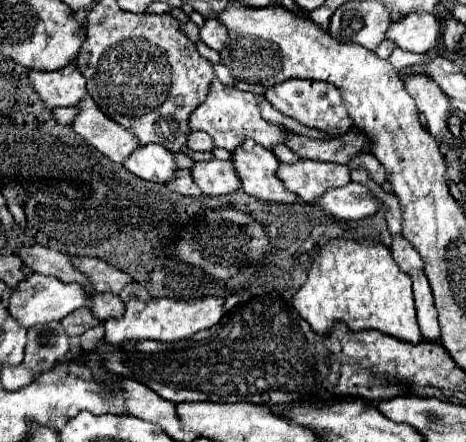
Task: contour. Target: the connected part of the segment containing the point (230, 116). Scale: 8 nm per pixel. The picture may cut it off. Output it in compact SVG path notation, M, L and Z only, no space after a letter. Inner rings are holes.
M215 78L209 86L207 100L189 118L189 126L191 126L191 130L207 132L213 138L217 148L225 148L229 152L233 152L245 140L253 140L271 150L275 144L285 144L287 128L269 124L267 120L263 120L261 110L259 110L259 104L263 100L265 100L263 94L251 94L251 92L237 90L237 88L227 88L227 86L221 86L221 82L217 82L217 78Z

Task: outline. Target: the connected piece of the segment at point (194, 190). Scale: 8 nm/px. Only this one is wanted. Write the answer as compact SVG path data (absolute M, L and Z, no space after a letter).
M179 170L177 178L173 180L173 184L167 186L171 192L183 194L183 196L201 196L199 186L193 182L193 176L189 170Z

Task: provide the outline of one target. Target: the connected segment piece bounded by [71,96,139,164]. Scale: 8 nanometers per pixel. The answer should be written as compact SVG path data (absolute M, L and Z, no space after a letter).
M89 96L79 102L79 110L79 116L71 124L73 130L103 156L121 164L137 150L139 140L121 124L107 118Z

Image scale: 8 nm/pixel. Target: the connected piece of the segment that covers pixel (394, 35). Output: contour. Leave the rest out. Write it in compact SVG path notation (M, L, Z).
M413 12L389 28L387 38L409 52L427 52L437 46L441 22L429 12Z

